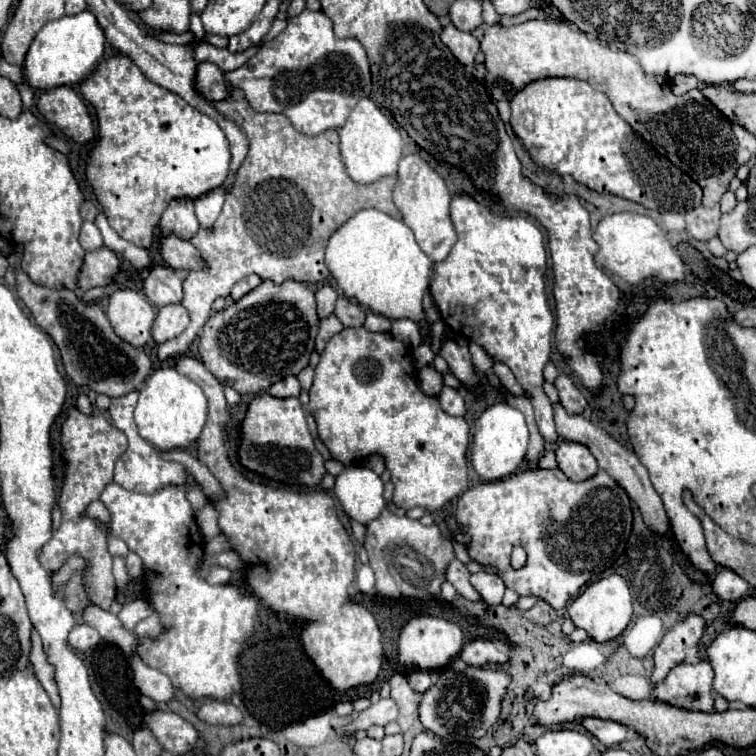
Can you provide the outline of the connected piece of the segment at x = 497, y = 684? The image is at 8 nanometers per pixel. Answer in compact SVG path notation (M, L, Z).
M495 664L483 668L467 666L463 672L447 666L443 672L439 672L437 682L423 694L423 700L417 704L419 720L425 730L439 738L459 742L469 742L469 738L483 738L501 716L501 702L509 684L511 676Z

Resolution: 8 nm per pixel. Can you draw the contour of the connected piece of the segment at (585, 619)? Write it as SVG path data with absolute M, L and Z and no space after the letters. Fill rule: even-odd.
M619 574L601 578L599 582L587 586L587 590L567 606L567 614L577 628L581 628L589 634L591 640L595 640L595 642L615 640L627 628L627 624L631 622L631 616L633 616L631 594L629 594L627 582Z

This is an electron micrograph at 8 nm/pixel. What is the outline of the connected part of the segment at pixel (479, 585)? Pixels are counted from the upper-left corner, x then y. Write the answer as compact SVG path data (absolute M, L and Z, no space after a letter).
M471 566L471 584L481 592L485 604L489 604L489 606L501 604L505 584L503 584L503 580L499 576L485 574L479 566Z

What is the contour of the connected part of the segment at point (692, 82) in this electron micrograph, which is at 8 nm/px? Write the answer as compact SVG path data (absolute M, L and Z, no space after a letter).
M679 74L679 76L675 76L675 78L673 78L673 92L675 92L677 96L681 96L681 94L685 94L685 92L689 92L689 90L697 88L697 86L699 86L699 80L697 80L695 76Z

